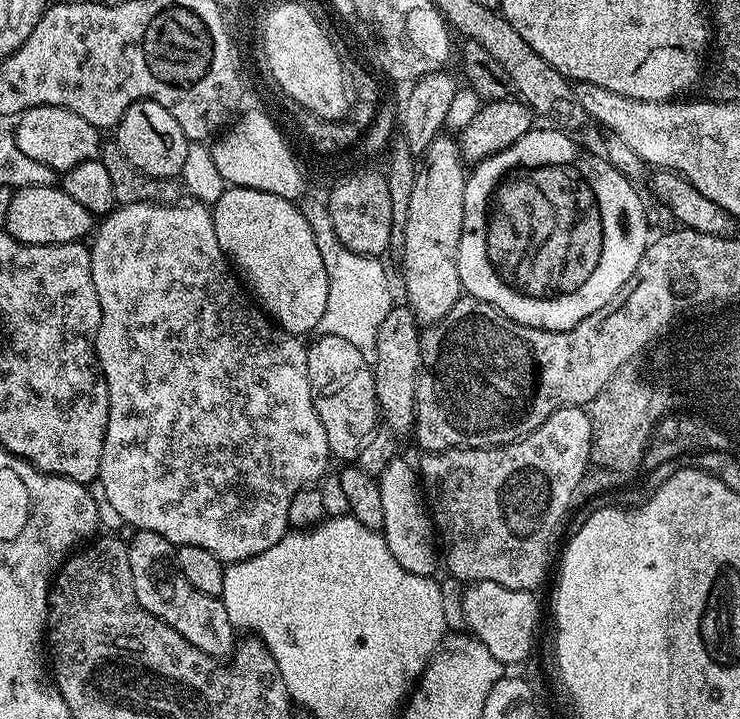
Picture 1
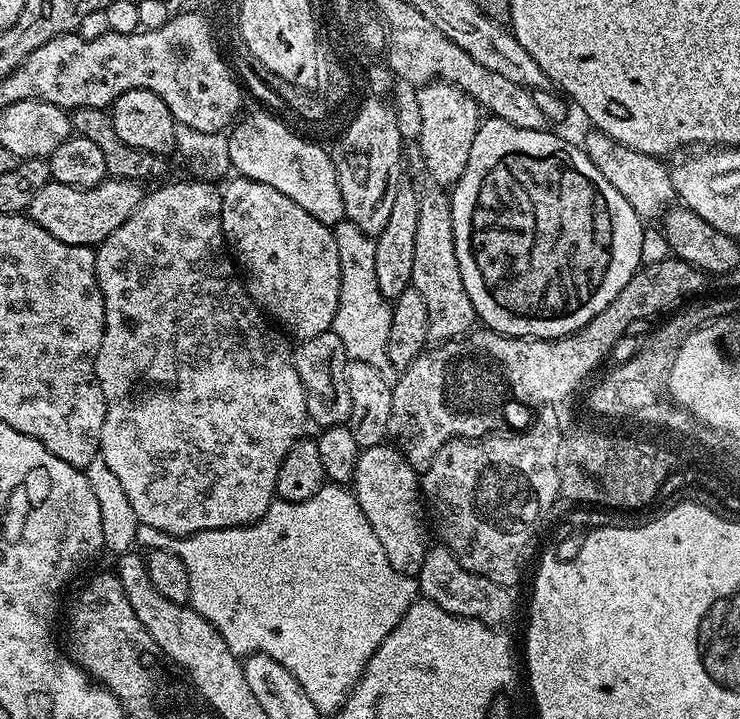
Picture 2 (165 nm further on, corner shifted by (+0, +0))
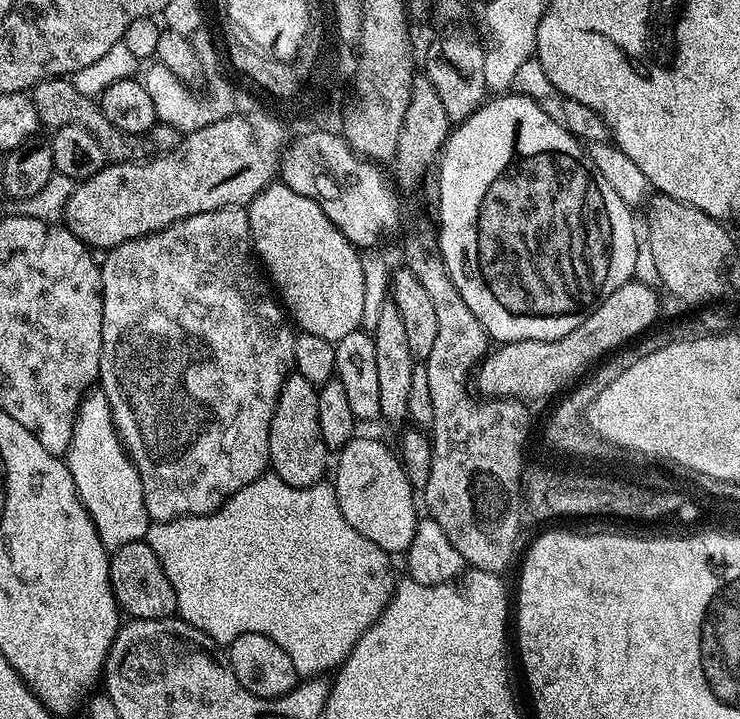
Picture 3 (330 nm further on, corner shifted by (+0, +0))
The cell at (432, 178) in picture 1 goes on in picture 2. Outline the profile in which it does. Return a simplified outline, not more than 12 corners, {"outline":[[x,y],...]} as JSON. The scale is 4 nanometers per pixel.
{"outline":[[458,86],[417,87],[420,154],[436,184],[470,162],[482,109]]}

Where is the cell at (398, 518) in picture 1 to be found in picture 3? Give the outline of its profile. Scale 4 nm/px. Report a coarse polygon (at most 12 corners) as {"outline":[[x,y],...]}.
{"outline":[[360,434],[334,460],[342,518],[407,553],[418,500],[399,455]]}

